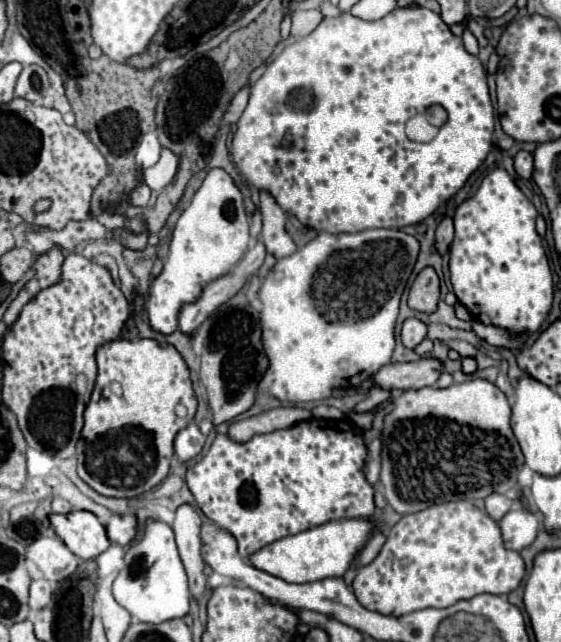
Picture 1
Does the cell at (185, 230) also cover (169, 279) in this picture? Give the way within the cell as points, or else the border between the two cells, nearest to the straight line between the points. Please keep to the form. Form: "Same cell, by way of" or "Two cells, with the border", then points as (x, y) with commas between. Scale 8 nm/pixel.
Same cell, by way of (179, 255)

